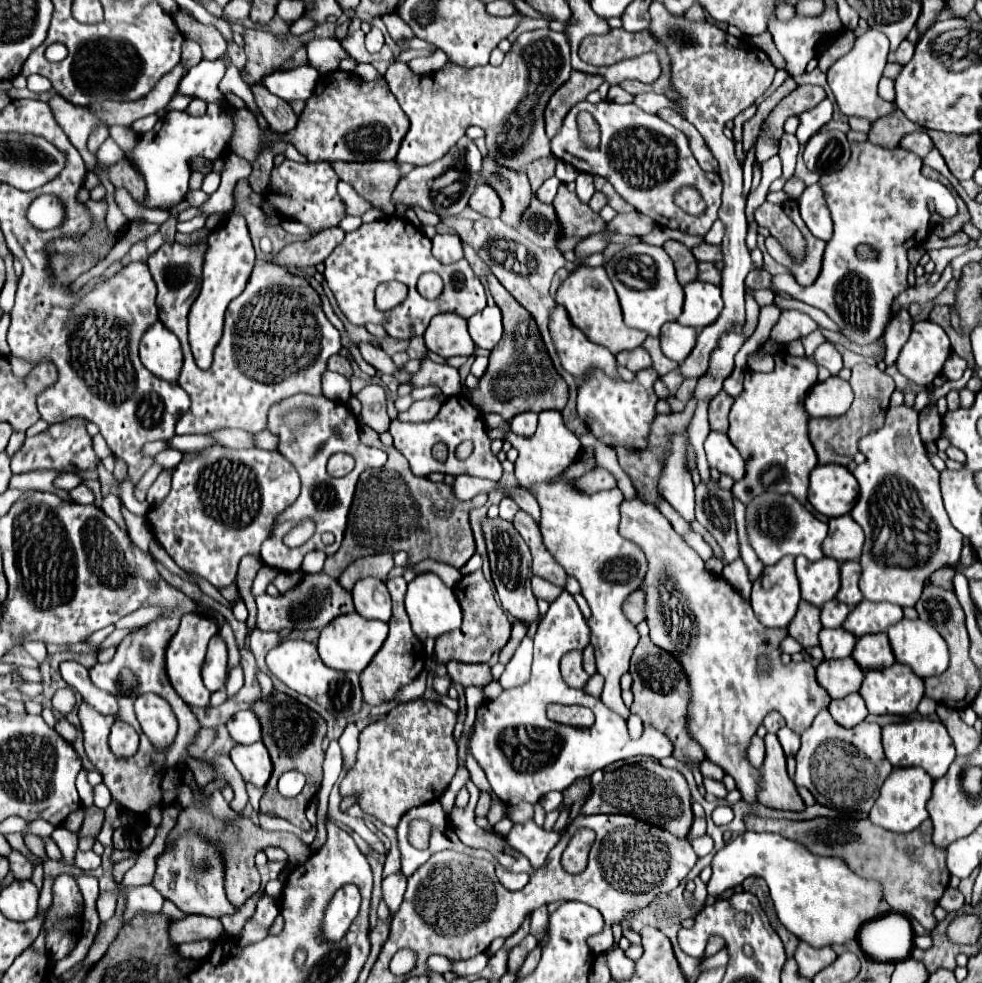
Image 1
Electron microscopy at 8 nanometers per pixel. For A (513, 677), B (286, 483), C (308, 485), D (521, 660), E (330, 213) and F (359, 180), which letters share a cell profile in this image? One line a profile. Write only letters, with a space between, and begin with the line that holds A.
A D
B
C
E
F

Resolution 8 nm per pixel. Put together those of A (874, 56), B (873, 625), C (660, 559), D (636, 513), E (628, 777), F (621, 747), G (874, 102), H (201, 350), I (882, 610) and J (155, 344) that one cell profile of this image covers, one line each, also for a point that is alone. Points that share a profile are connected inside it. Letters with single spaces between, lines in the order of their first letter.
A G
B I
C D
E
F
H
J

